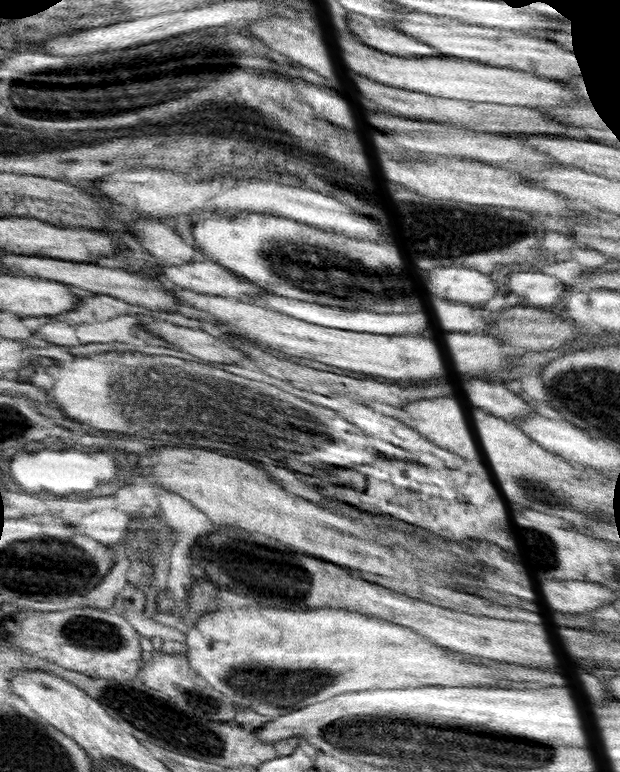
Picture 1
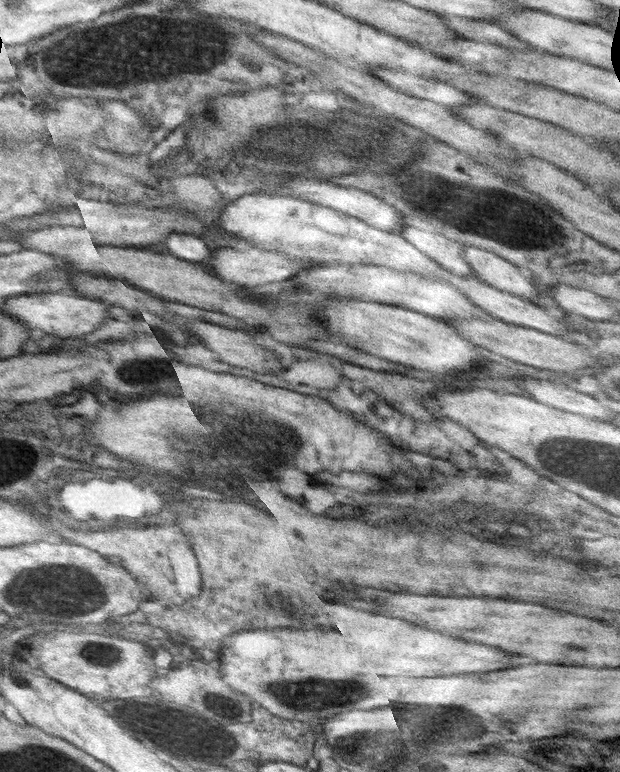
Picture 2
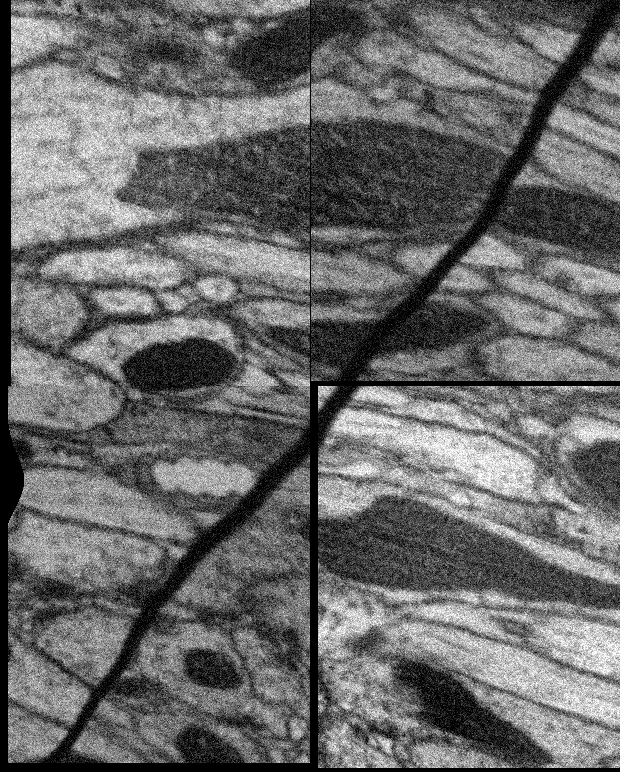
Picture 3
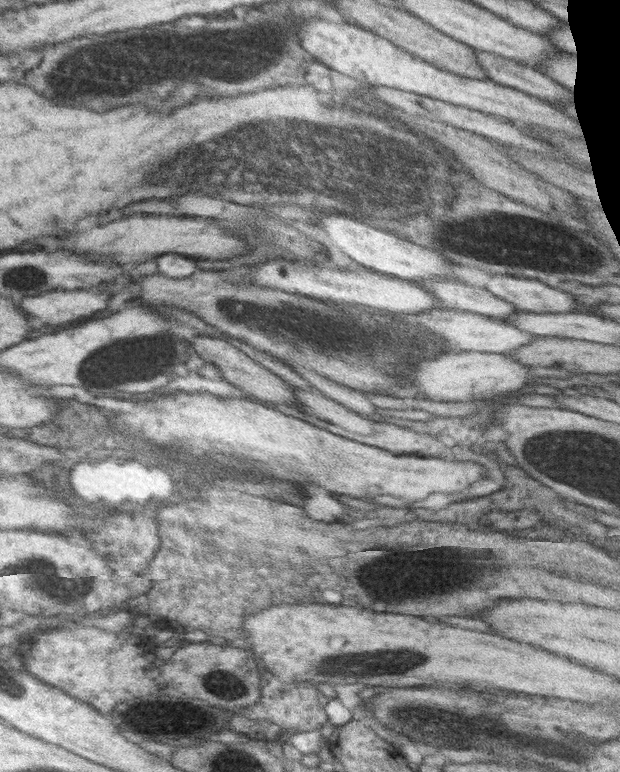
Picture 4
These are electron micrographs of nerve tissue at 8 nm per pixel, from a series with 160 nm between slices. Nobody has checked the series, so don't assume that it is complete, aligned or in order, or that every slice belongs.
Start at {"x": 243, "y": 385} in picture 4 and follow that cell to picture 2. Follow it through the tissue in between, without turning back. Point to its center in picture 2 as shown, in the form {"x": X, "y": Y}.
{"x": 233, "y": 347}

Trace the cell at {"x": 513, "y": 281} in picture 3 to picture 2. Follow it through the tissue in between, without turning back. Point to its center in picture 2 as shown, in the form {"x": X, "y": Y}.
{"x": 444, "y": 252}

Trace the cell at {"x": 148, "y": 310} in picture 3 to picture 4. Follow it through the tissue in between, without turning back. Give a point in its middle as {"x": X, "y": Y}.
{"x": 61, "y": 308}

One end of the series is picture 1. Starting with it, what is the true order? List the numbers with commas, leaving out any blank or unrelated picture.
1, 2, 4, 3

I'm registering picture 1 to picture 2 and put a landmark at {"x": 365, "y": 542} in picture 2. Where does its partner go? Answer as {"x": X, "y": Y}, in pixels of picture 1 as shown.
{"x": 390, "y": 541}

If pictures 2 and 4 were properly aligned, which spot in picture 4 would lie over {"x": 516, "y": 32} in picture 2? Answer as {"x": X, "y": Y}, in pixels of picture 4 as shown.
{"x": 497, "y": 52}

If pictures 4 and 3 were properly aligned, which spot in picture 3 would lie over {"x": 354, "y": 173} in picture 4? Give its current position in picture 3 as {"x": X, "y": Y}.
{"x": 385, "y": 178}

